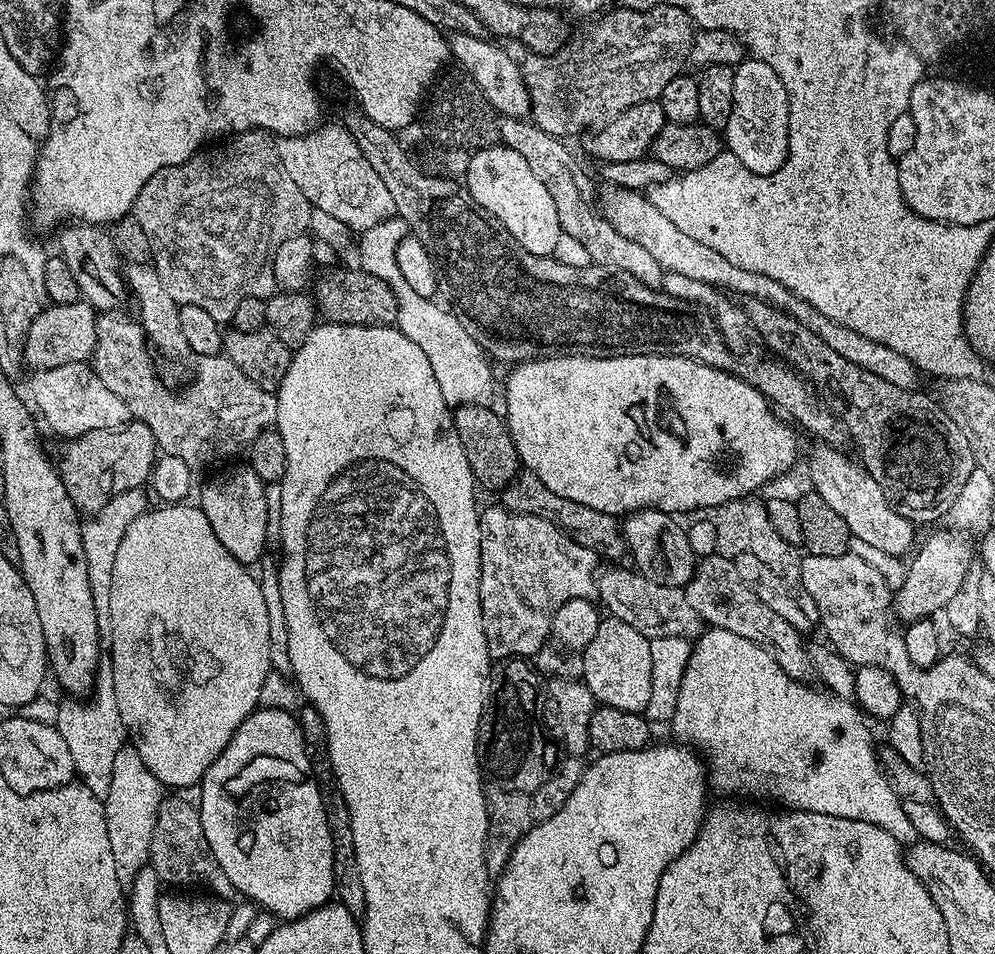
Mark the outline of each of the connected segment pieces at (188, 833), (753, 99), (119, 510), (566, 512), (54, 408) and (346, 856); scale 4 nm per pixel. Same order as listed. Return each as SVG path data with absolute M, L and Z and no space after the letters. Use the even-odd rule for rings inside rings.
M172 794L164 799L158 810L158 818L154 822L154 834L150 838L150 854L148 864L151 871L165 885L168 884L201 884L201 889L211 895L219 896L229 902L237 899L238 893L234 882L226 878L222 866L214 858L210 846L206 842L206 834L202 834L200 809L188 800L179 800L179 795Z
M745 58L734 68L734 110L730 110L730 122L722 130L722 140L727 151L738 158L746 170L759 176L774 174L788 157L788 131L790 114L788 91L782 86L782 78L766 66L766 62Z
M131 488L116 495L102 510L85 519L80 529L82 550L86 554L86 570L90 574L90 594L94 594L96 621L100 626L107 625L112 615L110 590L114 586L114 558L118 558L118 546L122 543L122 534L126 534L134 519L147 511L149 504L146 494L144 488Z
M521 470L502 490L503 507L510 512L546 518L546 522L554 522L562 531L568 533L574 542L594 549L601 557L608 556L612 548L621 547L622 524L617 517L602 514L602 510L590 510L590 506L582 506L582 502L574 502L570 498L561 498L554 490L546 487L546 482L532 472Z
M87 363L41 368L31 375L31 403L35 411L42 420L44 415L45 422L63 438L81 436L103 428L121 428L123 424L129 423L126 402L122 402L118 394L106 390L106 386L102 386L102 378L98 378L98 374Z
M304 706L299 709L298 719L300 722L300 729L302 730L302 734L304 735L304 744L308 747L309 753L312 757L312 774L316 777L317 780L320 781L320 793L322 794L322 806L326 810L326 822L330 826L330 830L332 831L332 844L335 846L334 850L334 862L336 865L334 866L334 896L335 899L342 906L346 906L346 910L350 910L350 914L354 914L358 918L363 917L364 915L364 907L366 906L366 890L362 890L362 874L358 870L358 854L354 854L354 830L350 830L350 810L346 806L346 798L342 794L342 790L336 784L336 778L332 775L332 764L328 761L328 739L326 738L326 722L322 722L322 714L318 714L318 710L314 710L311 706Z

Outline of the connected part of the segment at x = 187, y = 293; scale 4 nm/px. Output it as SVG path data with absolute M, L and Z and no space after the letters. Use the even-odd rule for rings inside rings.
M259 130L229 135L219 142L212 142L201 147L199 152L195 152L191 158L184 160L181 164L158 170L158 174L154 174L154 178L150 178L150 182L146 182L146 186L142 186L134 209L134 218L138 222L138 226L142 226L142 230L146 230L146 238L150 238L150 250L152 251L150 263L155 268L158 278L162 278L162 286L166 286L170 298L174 298L174 302L178 305L199 306L200 309L206 310L206 314L210 314L210 318L214 318L222 326L231 321L238 302L242 302L242 298L251 296L257 291L256 279L263 272L265 275L269 271L272 255L276 252L276 248L282 246L282 242L286 242L286 238L294 238L307 233L309 231L308 223L311 222L312 216L314 217L314 209L306 198L306 194L302 194L302 190L298 190L298 185L290 179L290 174L286 174L286 170L282 170L282 162L278 158L276 149L276 140L269 133Z

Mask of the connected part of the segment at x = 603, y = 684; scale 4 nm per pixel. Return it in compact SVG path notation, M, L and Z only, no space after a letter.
M601 619L590 646L583 650L584 684L603 706L643 713L650 702L650 640L627 622Z

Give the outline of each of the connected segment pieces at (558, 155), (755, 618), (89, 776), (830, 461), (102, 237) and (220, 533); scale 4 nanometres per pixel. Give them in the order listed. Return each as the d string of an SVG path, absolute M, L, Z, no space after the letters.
M500 116L498 122L501 136L499 139L504 147L518 150L518 154L526 158L526 163L530 170L534 170L538 182L542 182L542 186L546 186L550 193L550 198L554 198L561 233L570 234L570 238L578 238L578 242L582 242L582 246L586 246L590 253L592 263L634 274L638 282L651 288L660 288L665 269L660 268L658 261L645 248L638 246L638 242L618 234L612 223L604 219L601 209L594 206L592 184L584 177L584 172L580 169L579 162L572 157L571 150L564 145L567 143L561 137L546 134L546 130L542 130L537 124L521 122L515 116Z
M713 554L705 556L697 563L696 572L684 585L684 596L694 606L694 610L700 615L701 621L714 628L730 630L734 634L762 646L790 674L795 680L805 682L811 681L814 676L812 658L809 649L804 648L805 637L782 614L774 614L746 582L742 582L742 577L736 569L735 559L731 555L720 556Z
M111 659L100 660L94 677L94 687L87 698L68 698L65 701L54 717L56 729L70 749L70 758L74 758L76 776L95 796L103 798L110 790L114 757L117 756L118 750L126 747L122 714L118 714L118 698L114 698Z
M827 442L817 443L817 448L812 452L812 461L808 464L808 472L812 475L811 487L820 498L825 499L829 507L832 507L846 521L846 526L851 530L853 536L860 538L866 543L875 546L878 550L886 553L888 556L903 557L915 545L914 530L915 525L901 514L894 504L889 501L878 482L868 473L859 459L847 456L844 452L839 452L839 447L833 446Z
M83 222L69 223L61 227L59 232L58 254L64 259L66 266L70 266L70 274L74 274L74 282L78 282L80 286L81 297L100 312L123 309L126 282L122 277L122 264L116 255L111 235L101 225Z
M241 464L214 475L203 486L198 500L198 506L206 514L222 546L245 566L252 566L266 552L267 508L264 485L252 468Z

